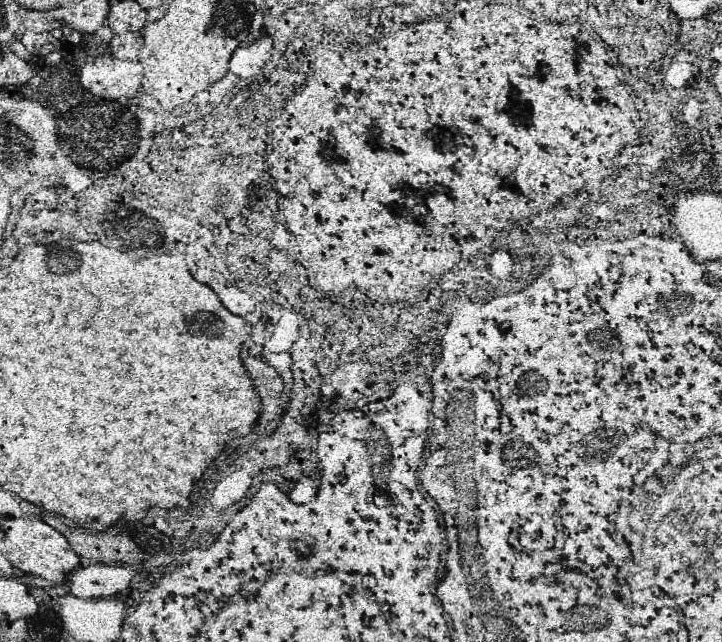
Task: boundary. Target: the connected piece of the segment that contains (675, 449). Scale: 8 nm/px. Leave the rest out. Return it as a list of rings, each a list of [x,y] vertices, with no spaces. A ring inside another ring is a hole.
[[[670,443],[669,446],[672,452],[672,455],[669,459],[668,465],[674,465],[674,466],[678,466],[678,467],[682,467],[683,464],[687,461],[689,461],[689,459],[692,457],[693,453],[691,452],[690,447],[687,448],[685,447],[684,449],[681,448],[680,445],[678,445],[677,443]]]

